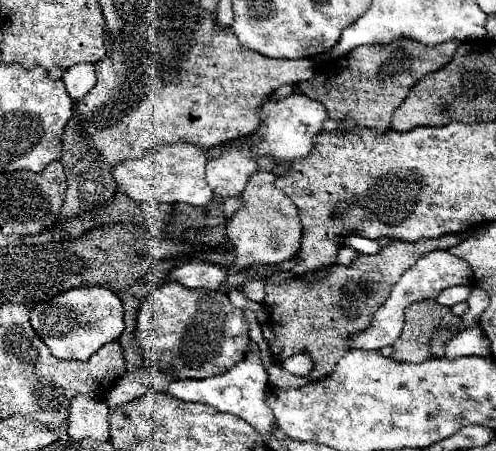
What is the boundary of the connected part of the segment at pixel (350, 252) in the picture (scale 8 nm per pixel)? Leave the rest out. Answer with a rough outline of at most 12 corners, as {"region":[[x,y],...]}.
{"region":[[345,246],[337,254],[337,264],[349,266],[359,256],[357,250]]}

